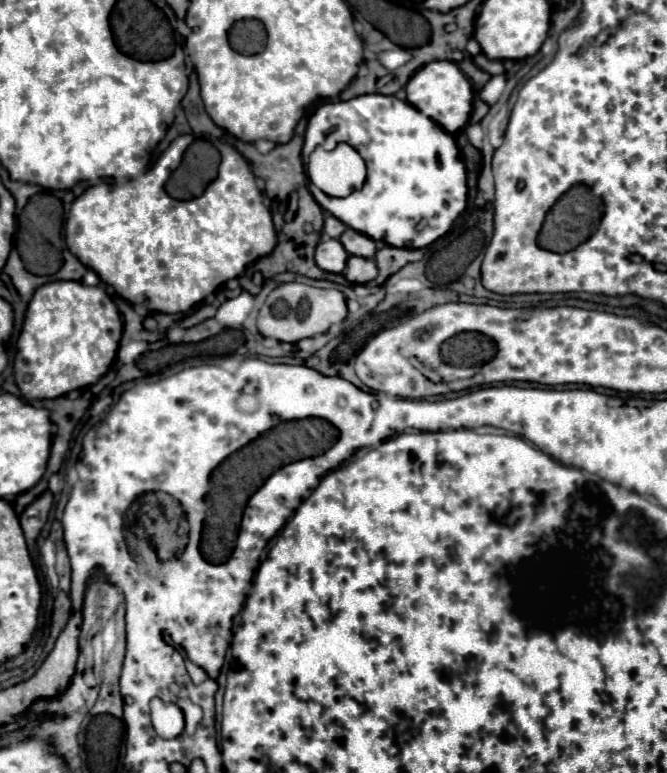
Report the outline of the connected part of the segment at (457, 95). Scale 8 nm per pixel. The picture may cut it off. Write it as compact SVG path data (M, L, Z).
M443 60L443 62L425 64L411 76L411 80L405 86L405 92L407 92L409 104L413 104L417 110L421 110L425 116L429 116L433 122L437 122L449 134L457 134L459 130L465 128L469 114L471 114L473 88L455 62Z

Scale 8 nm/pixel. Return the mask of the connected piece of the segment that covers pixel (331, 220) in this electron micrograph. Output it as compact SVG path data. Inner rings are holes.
M325 216L323 232L325 232L325 236L329 236L329 238L339 238L341 236L341 232L345 232L345 224L341 224L341 220L337 220L335 216Z

